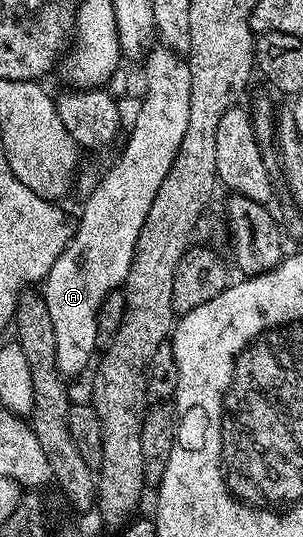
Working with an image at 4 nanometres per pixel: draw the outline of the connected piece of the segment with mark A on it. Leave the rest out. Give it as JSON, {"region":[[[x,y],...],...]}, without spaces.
{"region":[[[154,46],[149,49],[145,64],[146,97],[134,116],[134,129],[126,140],[126,149],[107,170],[106,177],[91,190],[82,217],[76,220],[74,236],[64,254],[56,258],[44,281],[46,289],[40,292],[55,330],[56,362],[66,378],[80,375],[95,359],[98,312],[107,296],[126,283],[144,218],[152,210],[152,198],[156,198],[160,182],[168,178],[180,142],[184,142],[184,130],[188,130],[189,63],[170,48]]]}

